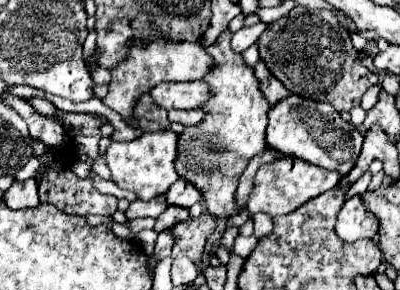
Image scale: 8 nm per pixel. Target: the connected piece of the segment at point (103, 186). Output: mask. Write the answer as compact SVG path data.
M90 172L90 178L92 178L96 190L102 192L102 194L112 194L112 196L116 196L116 198L128 198L130 202L136 198L132 192L126 192L126 190L118 188L118 186L114 184L114 180L104 180L104 178L100 178L96 172Z

